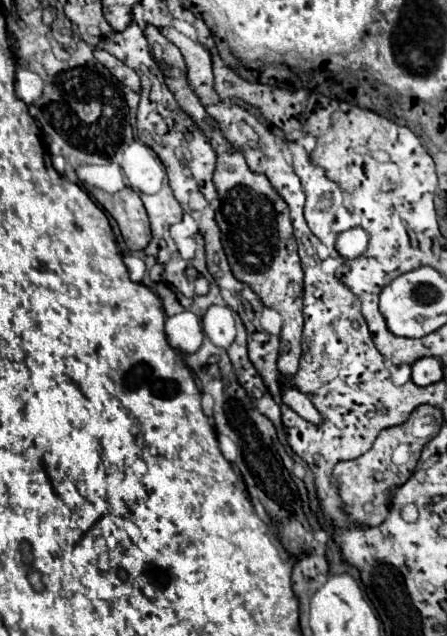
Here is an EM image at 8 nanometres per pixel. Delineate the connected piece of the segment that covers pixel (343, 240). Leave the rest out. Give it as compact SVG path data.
M351 228L351 230L345 230L337 236L335 248L343 258L353 260L353 258L359 258L367 250L367 240L369 238L363 228Z

